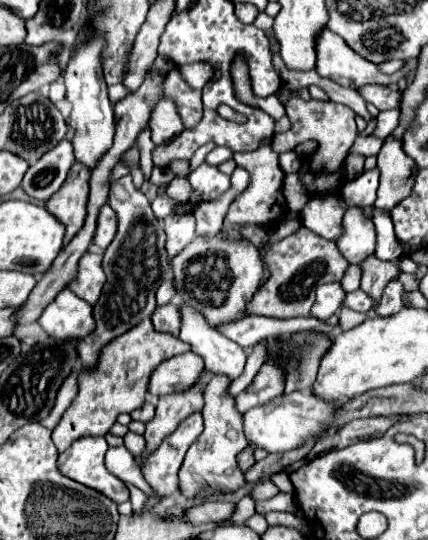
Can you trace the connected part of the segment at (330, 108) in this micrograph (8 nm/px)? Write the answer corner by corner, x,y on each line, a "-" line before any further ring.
292,91
290,99
286,101
286,113
292,113
292,127
296,129
314,129
314,141
318,143
316,151
310,157
301,160
298,177
304,183
304,189
308,195
326,195
338,189
342,183
342,167
344,159
348,155
348,149
352,147
358,131
354,123
354,111
342,103
332,101
304,101
298,97
298,91

